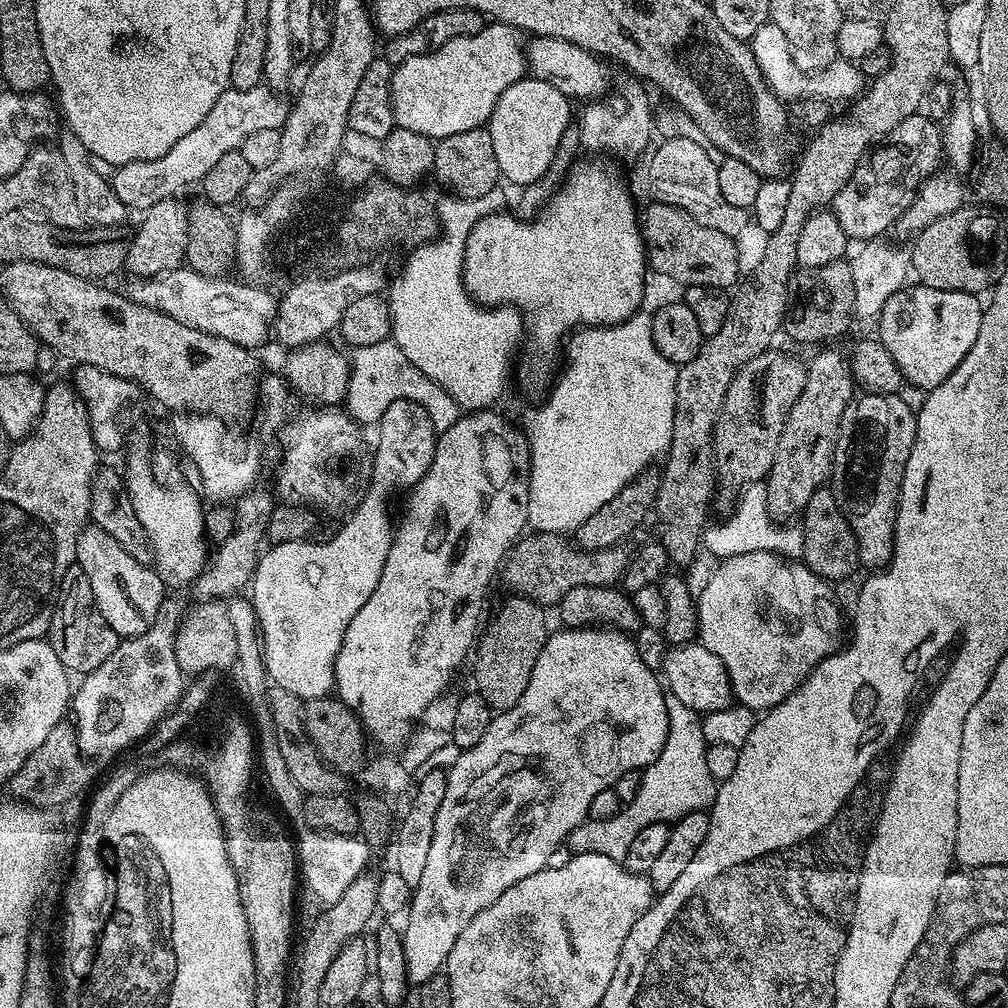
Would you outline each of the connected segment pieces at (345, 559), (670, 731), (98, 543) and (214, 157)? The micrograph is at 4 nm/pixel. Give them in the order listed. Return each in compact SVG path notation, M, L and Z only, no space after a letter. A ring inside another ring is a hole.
M399 400L390 402L386 414L382 414L378 425L380 441L374 444L372 456L372 480L360 503L351 509L348 521L340 528L337 536L325 544L307 540L272 544L256 562L250 581L250 601L256 611L259 635L263 643L264 668L267 679L273 685L296 695L300 701L322 698L333 691L336 683L336 659L346 634L346 626L366 606L366 598L374 594L378 578L382 578L382 566L386 566L386 554L390 554L394 535L394 520L388 517L388 499L395 492L411 490L430 470L438 433L430 422L426 410L418 402Z
M671 693L665 695L664 701L666 702L667 710L667 736L662 752L680 752L680 768L676 768L676 760L672 760L672 764L658 764L654 762L643 769L640 781L644 784L660 784L660 788L638 788L634 798L627 801L612 819L589 819L579 824L566 841L566 846L570 848L568 850L573 855L578 853L601 854L605 855L606 858L614 858L622 862L626 856L626 851L630 848L630 843L634 842L634 837L640 830L644 830L646 826L652 824L675 822L688 813L705 811L711 807L716 799L716 789L718 786L709 772L709 767L706 766L705 754L708 743L704 736L701 713L694 711L690 706L686 706L684 702L679 701Z
M89 523L80 531L76 547L76 563L86 574L86 578L90 582L90 590L94 594L96 609L102 614L102 618L106 618L106 626L110 626L110 630L114 630L116 635L121 638L140 635L144 631L150 630L152 624L157 620L159 607L166 599L166 593L164 593L166 585L154 567L135 560L110 534L94 523Z
M267 86L251 88L250 90L238 90L229 87L214 102L210 114L185 134L162 154L162 158L154 158L146 162L130 162L121 164L111 173L110 183L114 194L130 210L147 210L154 206L154 202L175 197L176 192L183 190L187 184L199 185L206 174L215 164L221 160L222 154L230 154L239 149L241 142L250 134L267 128L283 128L284 119L287 118L290 109L288 103L283 100L283 95L277 94Z

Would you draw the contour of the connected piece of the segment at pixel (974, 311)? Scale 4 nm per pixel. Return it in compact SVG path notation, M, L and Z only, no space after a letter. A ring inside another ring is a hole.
M922 283L915 287L905 286L887 298L878 317L878 339L909 385L931 390L946 382L962 358L970 354L970 346L974 346L982 326L984 308L970 292L934 290Z

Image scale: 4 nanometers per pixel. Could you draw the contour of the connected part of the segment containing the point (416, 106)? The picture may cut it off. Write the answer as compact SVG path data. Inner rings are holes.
M492 22L478 34L454 38L438 50L395 65L391 92L395 127L414 130L414 134L422 134L433 141L446 138L450 134L462 134L466 130L485 127L501 94L525 75L526 61L522 53L522 40L520 44L519 38L521 39L517 29L508 24Z

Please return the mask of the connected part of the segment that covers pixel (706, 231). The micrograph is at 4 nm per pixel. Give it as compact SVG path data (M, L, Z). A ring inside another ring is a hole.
M652 202L638 216L640 236L644 239L646 264L660 276L681 286L702 284L708 288L728 290L742 276L742 255L736 249L737 241L719 230L702 226L698 218L686 214L686 210L669 204Z

